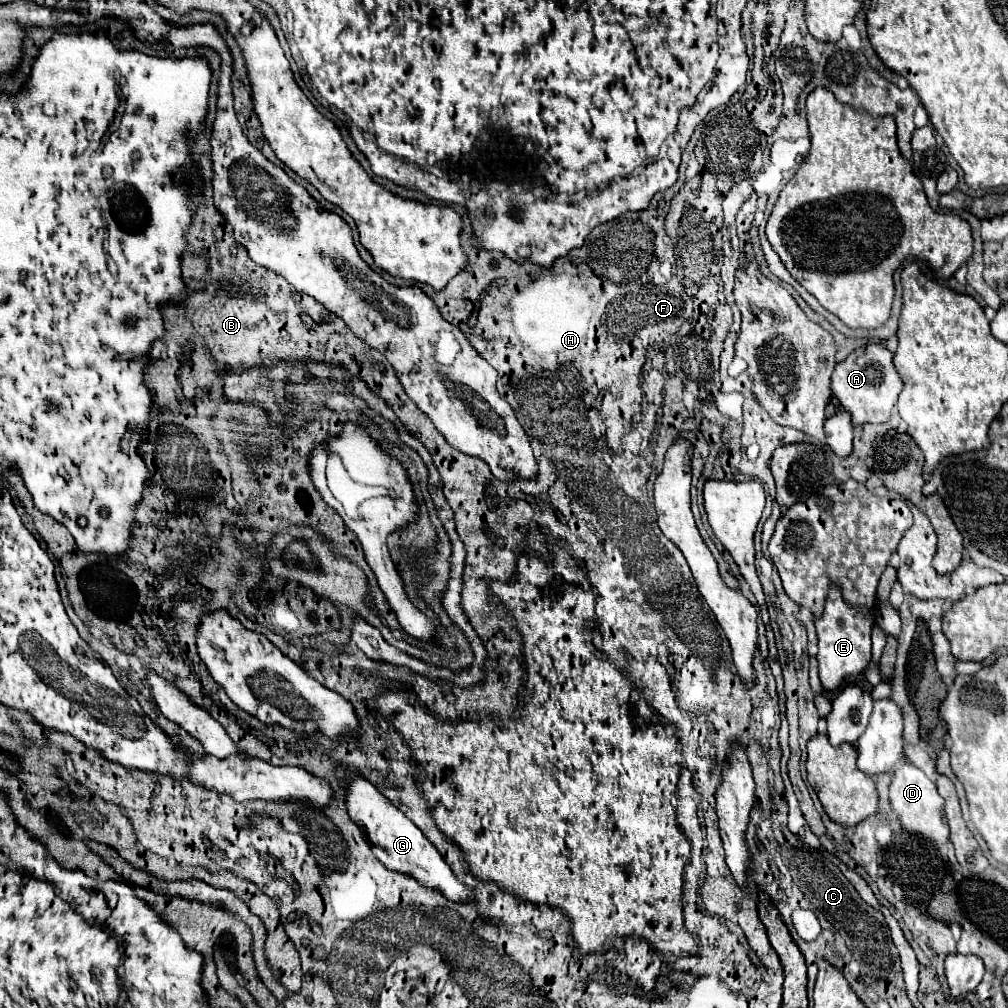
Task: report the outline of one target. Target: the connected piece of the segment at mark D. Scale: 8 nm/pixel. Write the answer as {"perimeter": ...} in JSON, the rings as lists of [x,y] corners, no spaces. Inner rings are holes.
{"perimeter":[[[902,761],[894,771],[894,777],[890,783],[890,803],[892,803],[892,809],[898,813],[898,819],[904,829],[914,831],[926,839],[932,839],[938,845],[948,841],[950,829],[944,819],[944,799],[940,797],[936,785],[910,761]]]}

